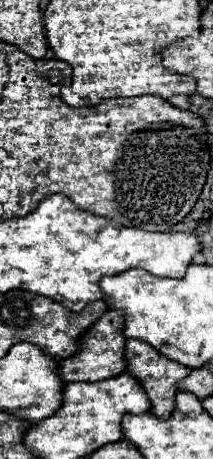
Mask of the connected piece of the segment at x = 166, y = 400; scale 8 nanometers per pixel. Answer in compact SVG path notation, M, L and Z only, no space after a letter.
M126 339L126 351L124 351L124 359L126 359L126 373L130 373L132 377L138 379L138 383L144 387L148 399L150 399L150 411L164 419L170 417L172 413L172 397L176 395L176 381L184 379L188 375L188 367L166 359L162 353L158 353L156 349L152 349L148 343L140 341L140 339Z

